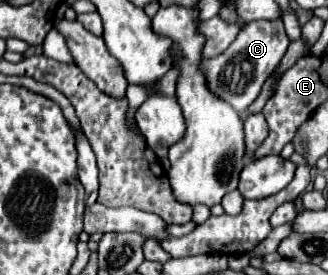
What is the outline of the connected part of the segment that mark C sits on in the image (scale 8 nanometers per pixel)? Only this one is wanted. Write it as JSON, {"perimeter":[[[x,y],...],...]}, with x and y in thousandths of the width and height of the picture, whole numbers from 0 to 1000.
{"perimeter":[[[784,73],[747,87],[747,116],[729,116],[716,153],[662,211],[613,225],[613,262],[625,269],[631,320],[662,356],[704,378],[723,407],[747,400],[759,378],[771,378],[808,305],[808,291],[832,269],[832,255],[851,240],[857,211],[869,204],[881,167],[881,138],[869,124],[857,73]]]}

